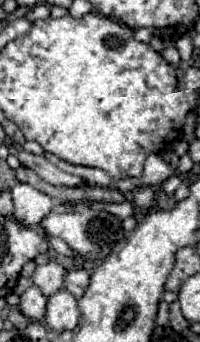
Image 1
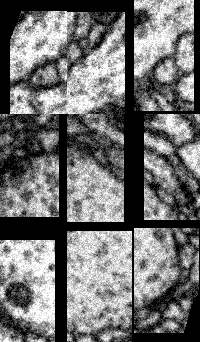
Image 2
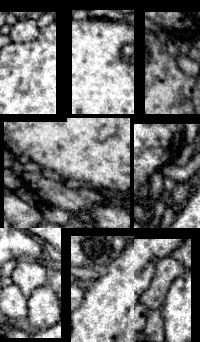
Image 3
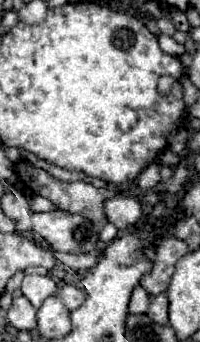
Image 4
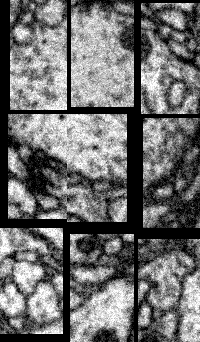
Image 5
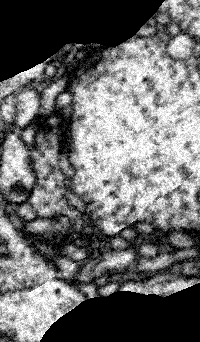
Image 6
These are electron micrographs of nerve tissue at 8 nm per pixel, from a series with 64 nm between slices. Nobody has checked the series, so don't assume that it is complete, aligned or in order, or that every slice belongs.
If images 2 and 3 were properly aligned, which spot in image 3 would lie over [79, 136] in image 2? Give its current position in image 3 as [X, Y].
[117, 197]

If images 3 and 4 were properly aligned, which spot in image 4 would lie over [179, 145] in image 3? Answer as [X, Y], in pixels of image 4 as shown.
[174, 129]

